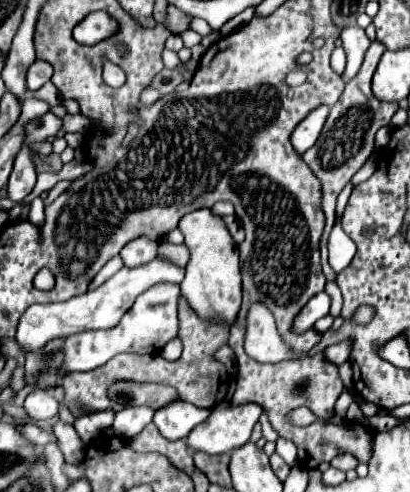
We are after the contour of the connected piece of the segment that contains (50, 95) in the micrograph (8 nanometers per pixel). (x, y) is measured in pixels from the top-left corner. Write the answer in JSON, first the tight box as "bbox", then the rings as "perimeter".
{"bbox":[31,81,61,107],"perimeter":[[[51,81],[45,83],[39,91],[33,91],[31,95],[37,97],[37,99],[41,99],[41,101],[45,101],[45,103],[49,103],[51,107],[57,107],[61,103],[61,95],[59,95],[59,91],[55,89],[55,85]]]}

